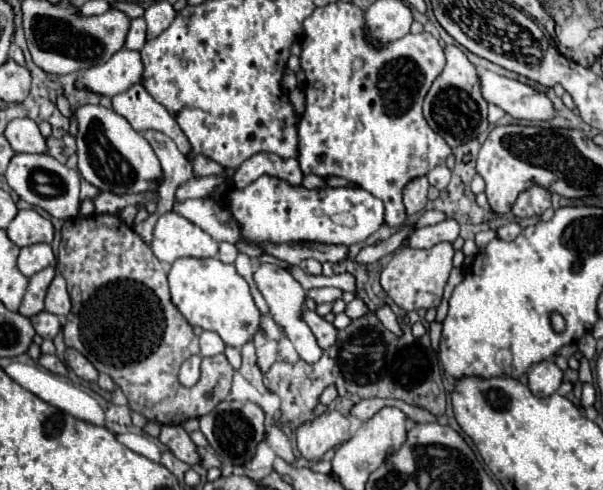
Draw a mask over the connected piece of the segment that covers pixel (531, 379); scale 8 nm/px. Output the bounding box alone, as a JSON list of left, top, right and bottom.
[528,360,562,396]

